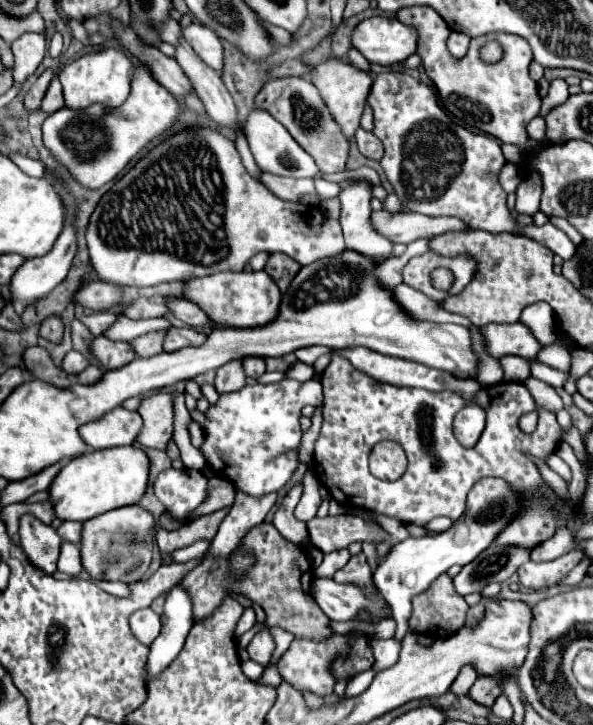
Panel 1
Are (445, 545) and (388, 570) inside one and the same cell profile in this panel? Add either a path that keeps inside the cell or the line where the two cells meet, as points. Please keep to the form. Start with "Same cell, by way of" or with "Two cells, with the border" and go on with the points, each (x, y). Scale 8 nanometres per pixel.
Same cell, by way of (416, 563)

